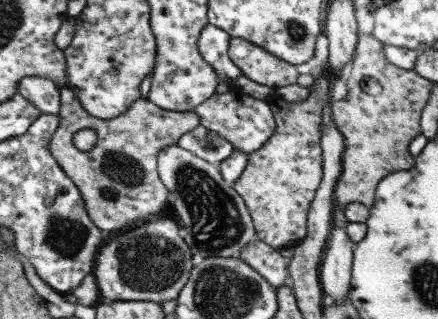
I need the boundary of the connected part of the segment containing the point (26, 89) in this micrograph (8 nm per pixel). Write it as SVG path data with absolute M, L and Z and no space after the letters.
M25 76L17 82L16 92L30 101L42 114L58 115L60 95L50 79Z

